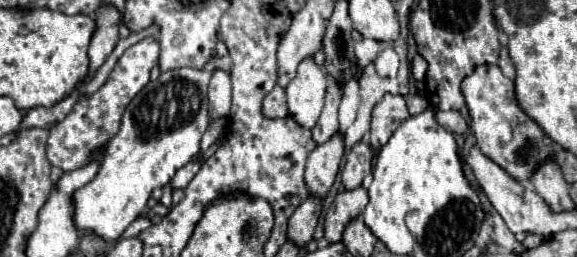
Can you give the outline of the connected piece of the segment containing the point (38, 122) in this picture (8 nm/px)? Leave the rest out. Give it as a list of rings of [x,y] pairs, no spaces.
[[[77,87],[69,97],[65,97],[63,101],[59,101],[53,107],[35,107],[31,109],[23,121],[21,121],[21,129],[51,129],[55,123],[59,123],[61,119],[65,119],[65,115],[71,111],[71,107],[75,105],[77,97],[81,95],[81,87]]]

